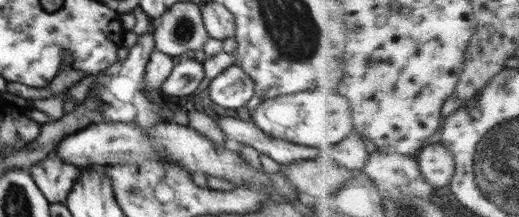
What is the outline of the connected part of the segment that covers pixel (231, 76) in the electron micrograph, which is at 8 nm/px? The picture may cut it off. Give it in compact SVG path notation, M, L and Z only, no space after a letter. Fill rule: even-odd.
M232 64L216 75L209 83L210 99L226 109L238 109L247 105L255 95L254 82L240 66Z

